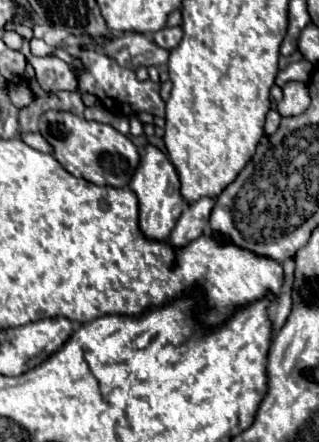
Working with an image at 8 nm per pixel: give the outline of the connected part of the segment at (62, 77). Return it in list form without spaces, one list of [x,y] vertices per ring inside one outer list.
[[[22,40],[21,53],[26,55],[26,59],[32,63],[34,71],[36,71],[36,79],[42,85],[42,89],[46,91],[74,91],[76,89],[76,77],[70,71],[70,67],[58,59],[58,57],[34,57],[30,53],[29,42]]]

